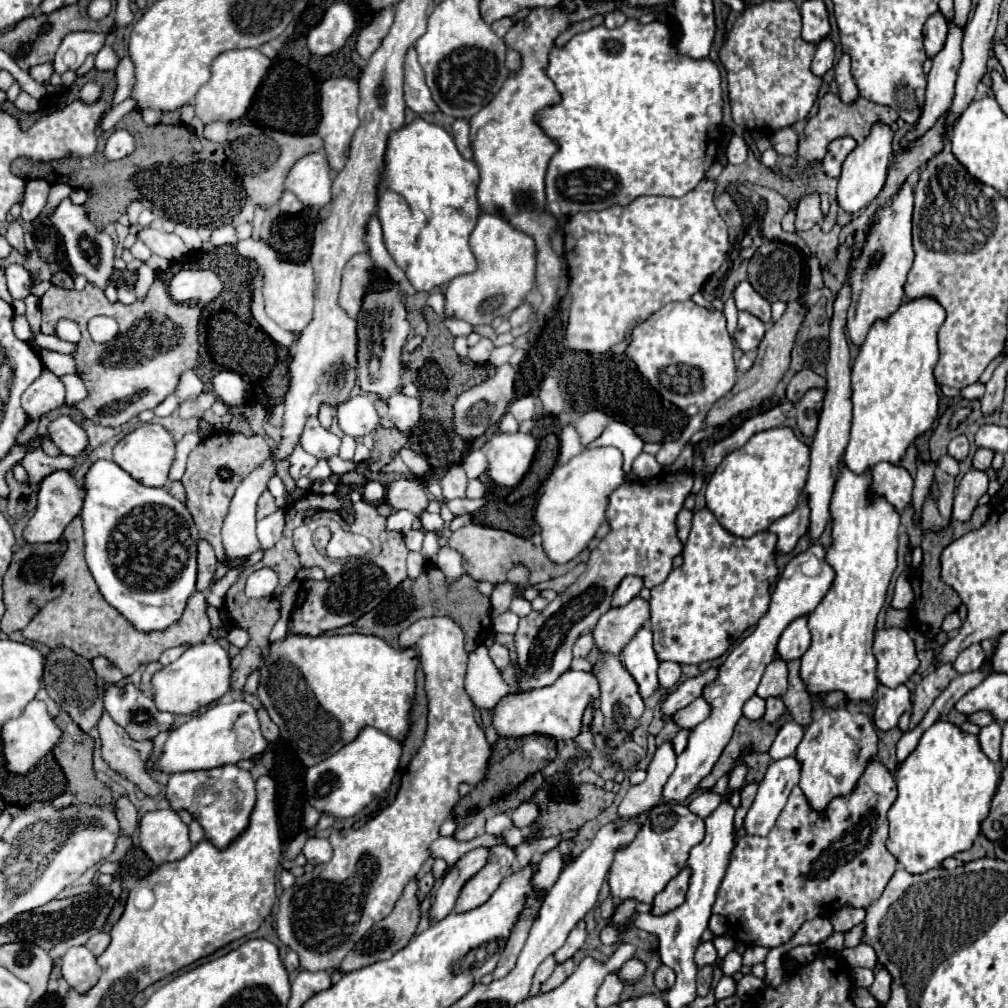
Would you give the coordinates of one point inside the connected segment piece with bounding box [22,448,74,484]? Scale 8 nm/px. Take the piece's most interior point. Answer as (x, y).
(37, 464)

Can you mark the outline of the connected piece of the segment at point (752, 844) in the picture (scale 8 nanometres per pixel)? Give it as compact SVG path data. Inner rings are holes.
M870 762L856 788L848 796L834 798L826 810L828 818L816 814L796 786L778 816L774 828L768 836L742 836L736 840L734 852L730 856L728 870L718 888L716 902L712 906L714 914L720 914L728 920L730 934L738 936L740 942L748 946L766 946L776 948L794 938L800 926L816 916L832 916L840 908L868 908L884 892L888 880L896 870L896 860L886 848L888 840L888 810L896 800L896 782L890 772L880 762Z

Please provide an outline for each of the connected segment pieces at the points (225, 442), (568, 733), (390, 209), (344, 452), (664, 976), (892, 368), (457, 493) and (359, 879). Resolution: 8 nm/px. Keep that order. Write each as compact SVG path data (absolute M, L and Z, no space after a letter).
M214 432L206 436L188 456L186 472L182 476L182 484L186 488L186 506L200 530L200 538L210 542L216 558L226 560L226 552L222 548L220 528L228 512L228 504L234 496L236 486L256 468L270 458L268 444L262 436L244 436L240 432Z
M564 672L552 686L538 688L534 692L510 692L506 694L490 712L492 724L500 736L528 736L528 734L548 734L556 740L574 738L580 732L580 720L586 704L594 698L598 706L598 680L592 672Z
M416 118L412 124L390 134L386 168L380 182L378 218L390 256L406 272L416 290L430 292L446 286L456 276L476 270L468 238L480 214L476 198L478 180L478 166L462 158L444 128Z
M342 436L342 446L340 446L338 456L340 458L352 458L354 450L356 450L356 440L352 436Z
M662 964L662 966L656 970L656 974L654 974L654 982L656 982L656 988L658 988L660 992L666 992L666 990L670 990L670 988L674 986L674 982L676 982L674 970Z
M930 298L904 300L902 306L888 318L878 320L866 336L866 342L860 348L860 354L852 366L852 430L850 442L844 452L844 466L854 474L862 474L878 462L898 464L906 454L908 446L926 430L932 428L938 414L938 386L934 380L934 366L938 362L938 344L936 332L944 322L944 308Z
M460 464L452 466L444 478L440 480L440 486L442 486L442 494L446 500L454 500L454 498L464 498L466 496L466 472Z
M422 618L400 634L400 646L418 650L420 664L426 676L428 728L424 744L404 770L396 800L358 830L332 830L332 860L314 866L310 872L296 878L296 882L282 892L280 908L276 914L276 932L278 938L300 956L300 966L304 970L338 970L338 964L366 934L366 930L370 930L376 922L384 920L394 910L398 896L402 896L402 888L418 874L422 864L430 858L430 844L440 836L440 824L452 814L452 808L460 800L458 786L462 782L476 786L486 776L492 748L486 742L482 728L474 720L474 704L464 690L468 652L464 650L462 630L452 618Z

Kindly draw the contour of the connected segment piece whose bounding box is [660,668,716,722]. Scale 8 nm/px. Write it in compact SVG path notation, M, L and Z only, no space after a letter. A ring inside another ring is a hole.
M710 668L710 670L706 670L704 674L700 674L700 676L692 678L692 680L682 682L672 694L668 694L668 696L662 700L662 704L660 704L662 720L668 722L668 720L674 716L674 712L678 712L678 708L686 708L692 700L700 698L700 696L702 696L702 688L704 688L708 682L712 682L714 678L716 678L716 670Z

